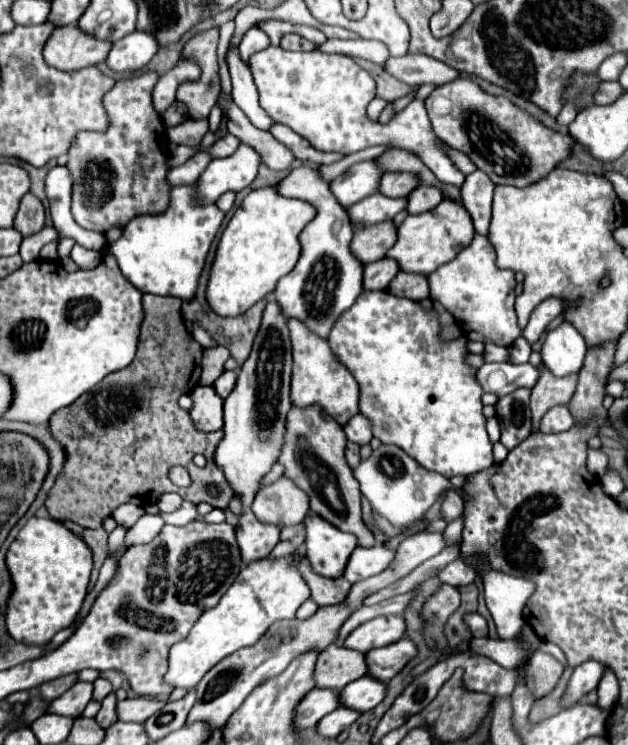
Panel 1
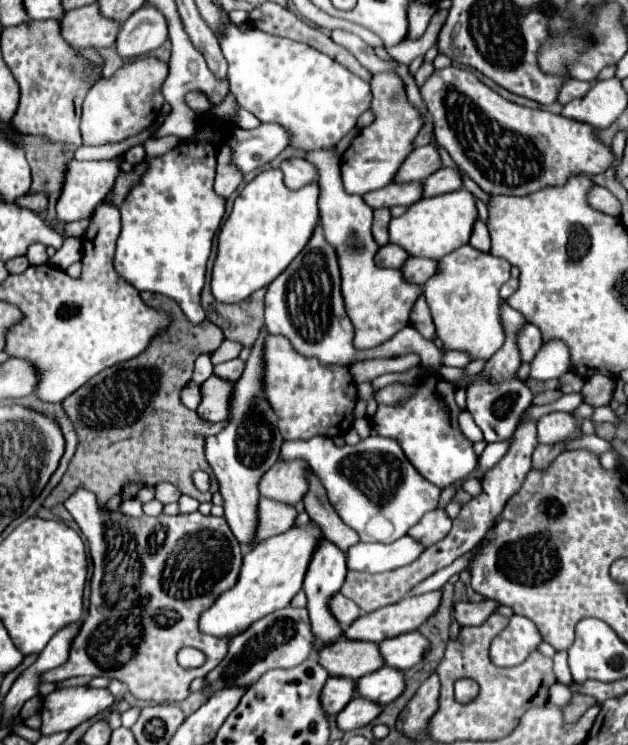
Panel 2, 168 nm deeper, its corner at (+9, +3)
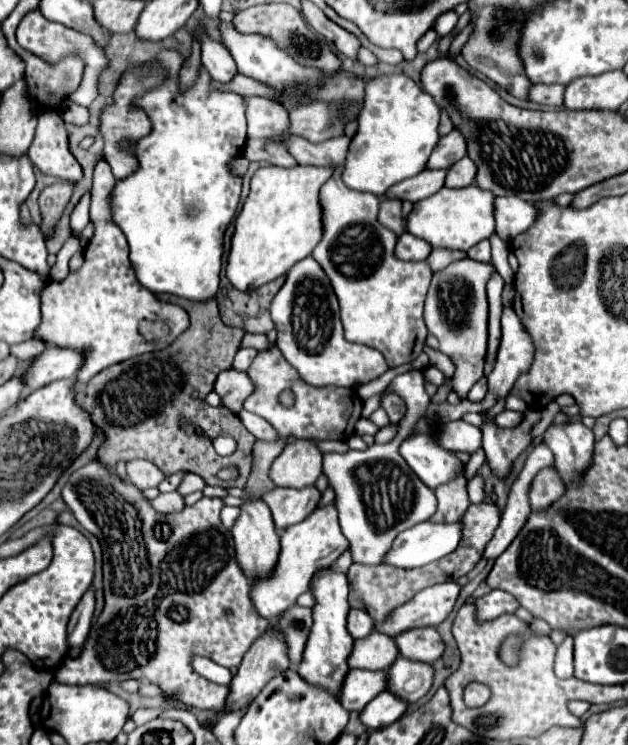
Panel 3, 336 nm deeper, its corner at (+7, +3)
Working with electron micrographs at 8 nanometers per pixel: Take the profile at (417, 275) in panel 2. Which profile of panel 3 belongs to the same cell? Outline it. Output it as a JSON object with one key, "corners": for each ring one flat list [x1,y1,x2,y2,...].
{"corners":[[438,249,438,251,432,251,428,255,426,263,430,265,432,273,438,273,438,271,446,269,454,259,460,259,460,257,466,257,466,253,464,251,442,251,442,249]]}

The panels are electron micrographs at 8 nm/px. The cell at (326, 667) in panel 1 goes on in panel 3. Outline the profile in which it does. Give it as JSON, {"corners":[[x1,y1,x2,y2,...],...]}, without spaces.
{"corners":[[374,631,368,637,354,641,354,649,348,657,348,667,382,671,382,669,388,669,396,661,396,657,398,657,398,647,394,639]]}

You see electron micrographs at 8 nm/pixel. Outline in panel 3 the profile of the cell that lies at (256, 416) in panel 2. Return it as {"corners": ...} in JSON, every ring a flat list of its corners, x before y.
{"corners":[[242,497,244,503,240,505,240,515,232,527,232,535,236,541,236,559,244,571,244,575,248,575,248,579,256,579,258,575,266,575,266,571,270,571,270,567,274,567,276,559,278,559,278,533,270,515,268,505,264,503,262,497]]}

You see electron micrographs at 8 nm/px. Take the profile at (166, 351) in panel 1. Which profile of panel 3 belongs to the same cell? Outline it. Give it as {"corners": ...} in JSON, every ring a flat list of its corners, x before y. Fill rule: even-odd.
{"corners":[[156,295,162,301,178,303,190,315,190,327,166,349,146,353,128,361,122,361,114,367,100,371,86,389,74,395,78,407,82,407,94,425,100,427,104,441,98,447,96,461,104,467,116,469,118,461,148,459,152,461,166,477,188,471,200,475,208,485,214,487,246,487,250,475,250,465,242,463,242,455,252,451,254,435,246,429,236,413,226,411,224,407,210,407,200,399,194,399,194,393,208,395,214,387,214,379,220,371,232,367,232,359,240,347,244,335,238,327,226,327,220,321,218,305,212,299,210,303,194,303,174,295],[206,425,206,437,198,437,194,427],[218,435,232,435,238,441,238,449,230,457,216,455,212,439],[224,467,238,467,238,479,222,481,216,473]]}

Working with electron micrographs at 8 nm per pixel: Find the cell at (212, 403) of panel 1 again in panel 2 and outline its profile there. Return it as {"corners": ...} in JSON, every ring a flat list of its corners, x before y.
{"corners":[[212,375,202,385,202,403,198,407,198,415,210,423,226,421,228,399,232,399,232,381]]}

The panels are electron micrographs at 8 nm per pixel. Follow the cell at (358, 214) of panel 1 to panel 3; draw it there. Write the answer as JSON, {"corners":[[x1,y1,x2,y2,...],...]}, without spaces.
{"corners":[[424,169,422,173,390,187,390,191,386,191,384,197,416,203,420,199,426,199,426,197,434,195,444,185,444,177,446,177,446,171,442,171,442,169,436,169,436,171]]}

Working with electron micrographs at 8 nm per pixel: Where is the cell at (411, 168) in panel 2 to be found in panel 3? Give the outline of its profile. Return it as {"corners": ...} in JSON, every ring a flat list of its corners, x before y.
{"corners":[[450,131,434,147,426,163,426,169,448,169,456,161,460,161,464,155,466,155,466,143,462,141,462,135,458,131]]}

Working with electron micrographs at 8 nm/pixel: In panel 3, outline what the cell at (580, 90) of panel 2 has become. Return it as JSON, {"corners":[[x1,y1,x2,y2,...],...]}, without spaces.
{"corners":[[532,85,530,101,544,103,552,107,562,107,566,85]]}

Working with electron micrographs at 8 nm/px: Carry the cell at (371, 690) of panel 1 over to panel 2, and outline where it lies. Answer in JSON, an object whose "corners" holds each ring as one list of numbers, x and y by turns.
{"corners":[[388,665,358,679,358,695,372,699,380,705,388,705,394,699,398,699,404,693,404,689,406,689,404,673]]}

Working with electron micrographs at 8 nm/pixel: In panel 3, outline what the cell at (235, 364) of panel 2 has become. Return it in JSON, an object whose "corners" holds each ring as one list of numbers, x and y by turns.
{"corners":[[238,349,236,357,234,357,234,363,232,363,232,369,236,371,246,371,252,363,252,359,256,357,256,349]]}

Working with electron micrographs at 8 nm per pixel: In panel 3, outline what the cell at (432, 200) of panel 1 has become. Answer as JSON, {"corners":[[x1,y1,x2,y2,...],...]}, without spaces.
{"corners":[[464,157,462,161,458,161,458,163,454,163,450,169,448,169,448,173,446,173,446,187,466,187,466,185,472,185,472,181,474,181,474,175,476,175,476,167,474,167,474,163,468,159,468,157]]}

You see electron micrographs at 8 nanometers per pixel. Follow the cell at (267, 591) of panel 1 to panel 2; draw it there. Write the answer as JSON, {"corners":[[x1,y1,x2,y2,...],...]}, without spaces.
{"corners":[[308,523,302,527,290,527,286,533,256,543,250,551,244,553,238,583,222,593,220,599,216,599,216,603,202,613,200,629,214,637,226,637,238,631,246,631,254,621,270,615,272,611,288,607,292,597,302,589,308,563,322,539,324,535,320,527]]}

